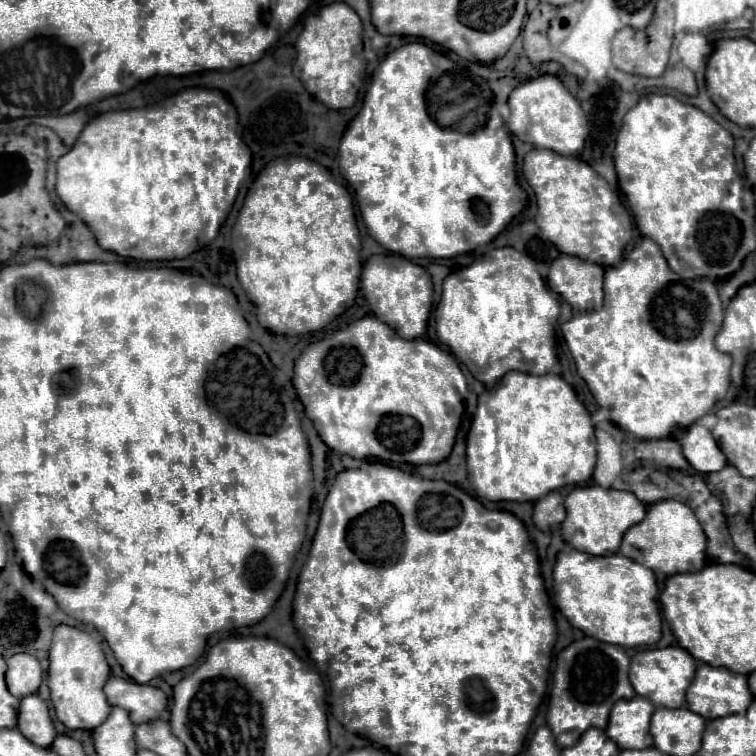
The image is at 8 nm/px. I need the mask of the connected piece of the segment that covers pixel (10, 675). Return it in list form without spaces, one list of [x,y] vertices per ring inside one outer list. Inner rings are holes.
[[[17,653],[7,659],[7,667],[9,669],[5,673],[5,679],[7,679],[9,691],[15,697],[21,699],[21,697],[27,697],[29,693],[37,693],[43,679],[43,671],[39,661],[33,655]]]

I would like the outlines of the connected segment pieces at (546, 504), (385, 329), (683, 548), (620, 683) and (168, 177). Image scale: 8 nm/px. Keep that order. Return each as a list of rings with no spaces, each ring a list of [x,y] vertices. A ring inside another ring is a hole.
[[[551,491],[539,501],[535,501],[533,521],[541,531],[549,531],[553,525],[563,523],[565,519],[565,507],[563,507],[563,495],[559,491]]]
[[[367,315],[359,321],[350,323],[346,327],[339,329],[335,333],[328,335],[324,339],[311,343],[295,361],[295,375],[293,375],[293,385],[297,389],[297,395],[301,399],[301,403],[305,405],[305,415],[313,421],[313,427],[317,429],[319,437],[335,451],[349,455],[353,459],[365,459],[365,457],[379,457],[383,461],[391,461],[391,463],[413,463],[413,465],[423,465],[423,463],[437,463],[437,465],[445,465],[445,461],[453,455],[453,449],[459,441],[459,435],[465,437],[465,448],[467,433],[462,428],[461,421],[465,413],[465,404],[459,392],[466,392],[467,381],[462,373],[455,358],[439,349],[435,343],[423,341],[423,339],[413,339],[413,341],[405,341],[401,337],[397,337],[389,325],[381,323],[377,317]]]
[[[659,501],[647,509],[647,515],[641,523],[633,525],[621,543],[621,555],[665,575],[673,573],[691,573],[705,567],[705,547],[707,537],[697,521],[695,513],[679,501]]]
[[[591,637],[571,643],[557,655],[553,675],[551,701],[547,711],[547,725],[561,749],[573,747],[581,733],[589,727],[605,729],[609,711],[619,699],[633,699],[633,685],[629,685],[629,655],[617,645],[606,644]]]
[[[189,87],[189,89],[183,89],[181,93],[169,97],[161,107],[155,107],[155,109],[145,107],[145,109],[109,111],[109,113],[103,113],[103,115],[97,115],[95,119],[91,119],[87,123],[87,127],[81,131],[77,143],[69,149],[69,153],[65,153],[57,161],[57,195],[77,217],[81,217],[89,225],[97,243],[103,249],[113,251],[121,257],[133,257],[133,259],[141,259],[141,261],[183,259],[183,257],[191,255],[193,251],[198,251],[207,246],[216,238],[227,213],[229,213],[229,209],[231,209],[231,205],[236,200],[241,181],[245,181],[247,175],[250,174],[250,167],[251,151],[241,141],[241,137],[237,135],[237,111],[235,111],[233,103],[217,89]],[[121,149],[129,149],[129,185],[125,185],[125,181],[121,181],[121,173],[125,173],[125,165],[121,165],[121,161],[117,161],[117,157],[121,157]],[[121,185],[125,185],[125,189],[129,189],[129,201],[125,201],[125,205],[129,205],[129,209],[125,209],[125,215],[121,215]]]

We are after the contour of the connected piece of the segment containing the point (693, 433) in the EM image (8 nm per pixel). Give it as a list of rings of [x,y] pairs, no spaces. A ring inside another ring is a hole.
[[[693,423],[687,429],[685,437],[681,439],[681,447],[683,447],[685,459],[699,473],[721,471],[727,465],[727,457],[721,453],[711,431],[703,425]]]

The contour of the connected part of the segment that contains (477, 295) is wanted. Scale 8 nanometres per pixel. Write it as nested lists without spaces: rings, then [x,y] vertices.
[[[513,247],[493,249],[469,267],[452,272],[443,281],[443,295],[435,309],[437,337],[445,343],[457,361],[461,361],[471,375],[485,387],[493,387],[507,371],[523,371],[529,375],[545,375],[557,362],[553,351],[555,323],[559,317],[559,299],[543,283],[537,265],[531,257]]]

